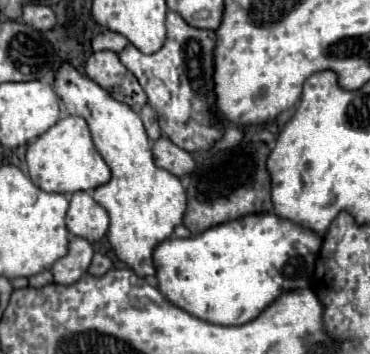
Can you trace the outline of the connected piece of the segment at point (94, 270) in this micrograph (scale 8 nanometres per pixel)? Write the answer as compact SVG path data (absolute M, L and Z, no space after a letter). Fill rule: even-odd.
M96 253L94 259L92 259L92 263L90 263L90 267L88 267L88 273L90 275L104 275L110 267L112 267L112 261L106 255Z

